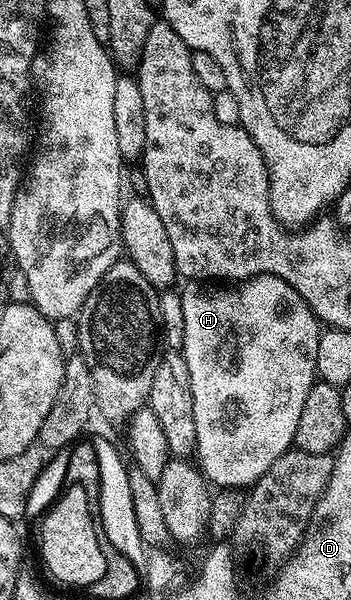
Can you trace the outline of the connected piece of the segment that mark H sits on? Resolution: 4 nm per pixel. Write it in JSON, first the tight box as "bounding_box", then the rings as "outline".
{"bounding_box":[180,276,322,490],"outline":[[[256,276],[243,286],[188,286],[188,289],[180,292],[180,301],[182,302],[182,322],[184,323],[182,355],[186,362],[186,370],[190,370],[190,394],[194,402],[195,459],[209,485],[220,490],[247,489],[255,484],[258,478],[262,478],[262,474],[266,474],[266,470],[270,470],[270,466],[274,466],[274,462],[278,462],[278,458],[282,458],[284,452],[293,447],[298,430],[298,418],[302,415],[306,394],[310,394],[312,385],[318,380],[316,359],[318,358],[318,338],[322,325],[310,310],[310,306],[306,306],[306,302],[298,294],[298,290],[294,290],[294,286],[282,282],[277,276]]]}

